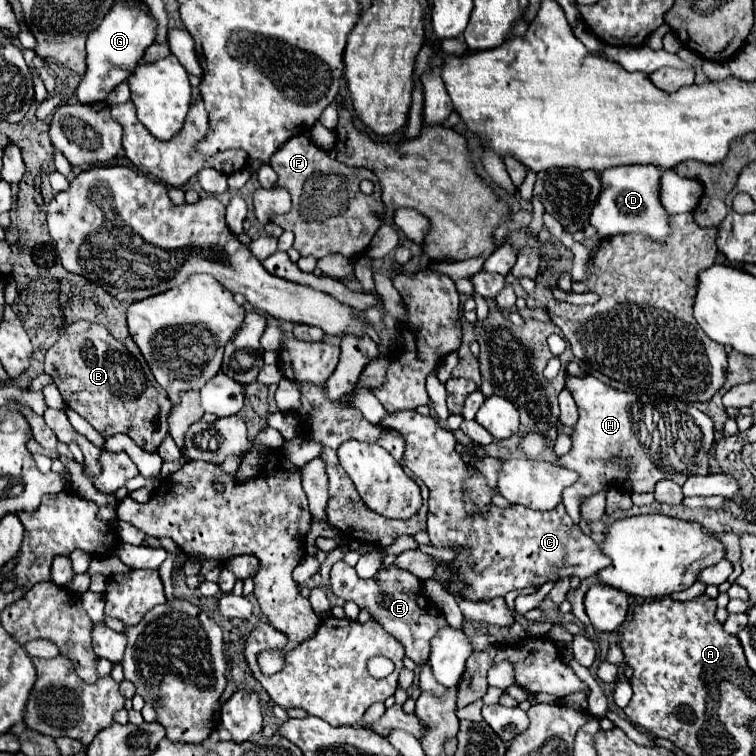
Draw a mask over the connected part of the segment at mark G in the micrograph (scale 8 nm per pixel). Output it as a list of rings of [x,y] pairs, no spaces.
[[[116,2],[104,16],[102,24],[86,40],[86,74],[76,90],[78,100],[86,104],[106,100],[106,96],[134,72],[144,56],[144,50],[154,42],[154,38],[156,20],[146,4]]]

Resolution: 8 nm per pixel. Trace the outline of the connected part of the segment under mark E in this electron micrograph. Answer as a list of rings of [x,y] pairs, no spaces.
[[[336,562],[330,570],[330,590],[334,596],[342,600],[352,600],[360,608],[368,610],[370,616],[398,642],[402,642],[404,652],[408,658],[412,658],[416,664],[428,662],[430,654],[430,638],[436,634],[438,628],[446,626],[444,614],[422,594],[422,582],[398,568],[398,566],[388,566],[378,570],[376,576],[362,580],[354,568],[350,568],[346,562]]]

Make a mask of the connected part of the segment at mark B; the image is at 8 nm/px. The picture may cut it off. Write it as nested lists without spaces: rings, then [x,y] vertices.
[[[86,320],[70,324],[58,342],[46,352],[44,372],[54,378],[64,402],[88,420],[104,438],[122,432],[142,450],[156,452],[162,436],[166,436],[166,416],[172,406],[170,400],[158,392],[140,362],[104,326]]]

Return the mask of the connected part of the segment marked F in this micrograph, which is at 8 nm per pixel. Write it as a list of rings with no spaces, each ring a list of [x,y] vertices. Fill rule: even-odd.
[[[294,136],[282,144],[270,158],[270,166],[278,174],[276,188],[286,188],[292,194],[290,212],[274,216],[274,224],[294,232],[294,248],[300,256],[324,258],[328,254],[342,254],[346,258],[358,258],[366,252],[372,236],[382,224],[378,216],[386,212],[380,198],[380,180],[370,170],[350,168],[338,162],[306,136]],[[364,178],[374,182],[374,194],[370,196],[360,192],[360,182]]]

